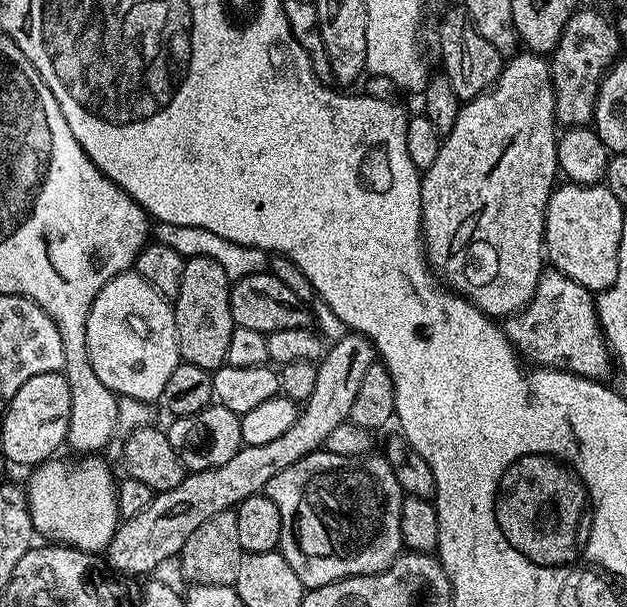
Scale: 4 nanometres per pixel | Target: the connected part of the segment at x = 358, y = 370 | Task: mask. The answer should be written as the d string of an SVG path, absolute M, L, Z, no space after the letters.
M347 332L344 335L332 347L330 345L319 360L313 392L304 402L298 420L284 436L268 444L240 447L225 464L215 469L192 471L184 475L176 488L158 491L143 512L120 523L106 548L106 565L112 571L120 570L115 571L120 575L147 574L171 557L172 561L183 550L185 540L211 516L234 509L249 496L266 489L269 480L289 464L316 453L331 431L348 421L363 375L377 358L375 347L363 334Z

